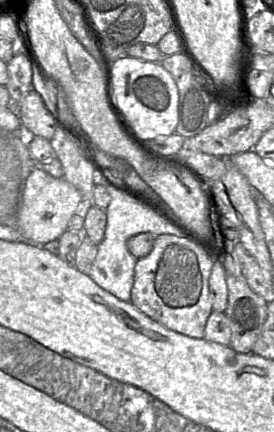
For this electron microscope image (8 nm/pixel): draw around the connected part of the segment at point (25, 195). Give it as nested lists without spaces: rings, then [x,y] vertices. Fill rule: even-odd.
[[[34,168],[29,174],[21,197],[18,214],[18,229],[30,243],[44,245],[67,230],[68,223],[75,212],[83,209],[84,203],[80,191],[64,177],[56,178],[40,168]]]

